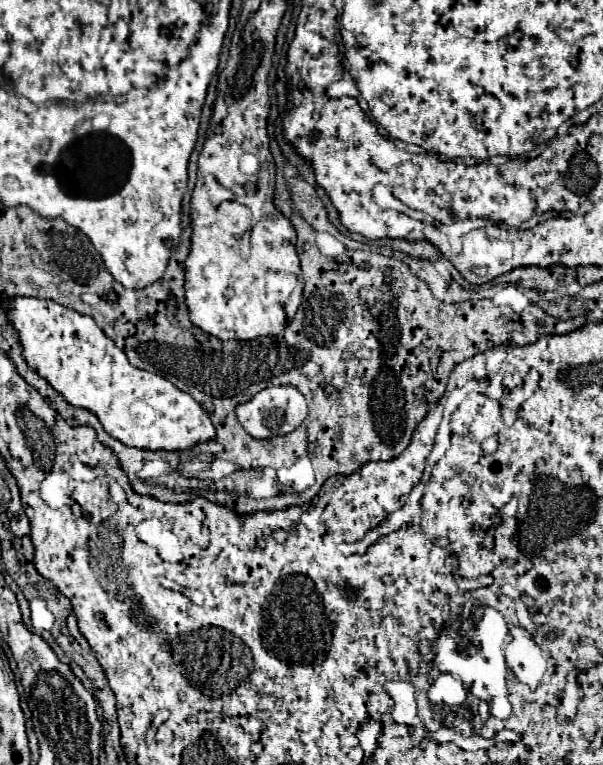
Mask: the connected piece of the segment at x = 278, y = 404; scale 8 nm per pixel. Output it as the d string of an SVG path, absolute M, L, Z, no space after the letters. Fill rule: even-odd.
M270 386L254 394L252 400L238 405L236 415L242 428L250 436L274 438L274 436L286 436L288 432L296 430L308 416L308 406L306 406L306 398L302 396L302 392L298 392L294 386Z

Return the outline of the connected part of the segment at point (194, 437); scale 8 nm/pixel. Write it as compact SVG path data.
M14 298L6 300L4 308L8 310L14 328L20 334L24 346L24 358L42 378L46 378L54 390L58 390L72 406L82 406L94 412L104 430L126 446L144 448L144 450L190 450L198 442L212 438L212 422L202 406L186 392L178 390L164 376L140 370L132 366L126 354L96 326L90 316L82 316L72 308L64 308L52 300L40 298Z

